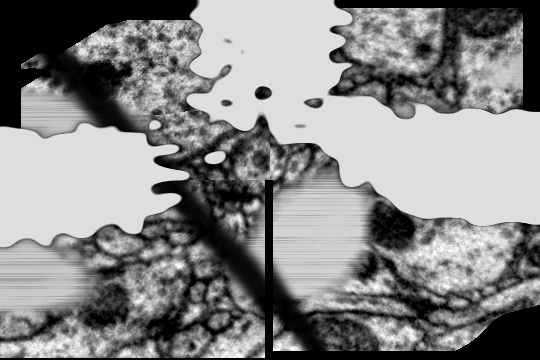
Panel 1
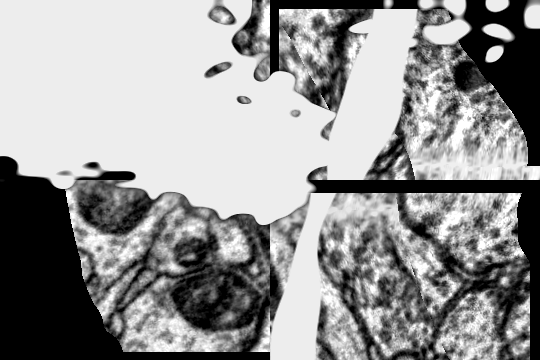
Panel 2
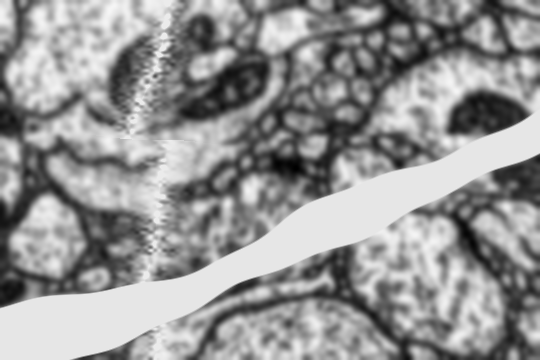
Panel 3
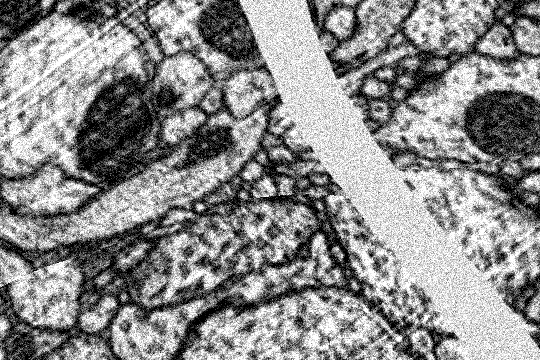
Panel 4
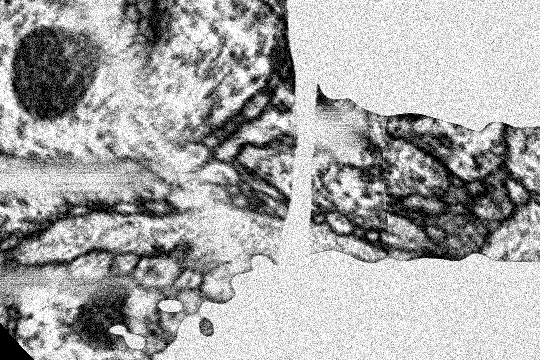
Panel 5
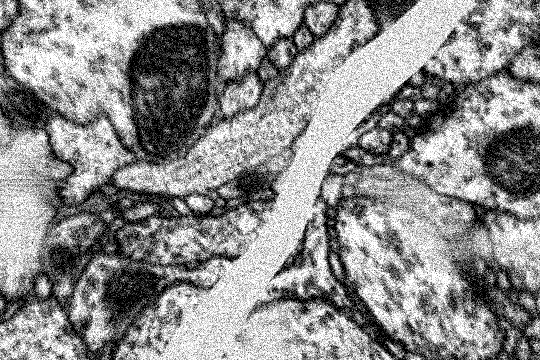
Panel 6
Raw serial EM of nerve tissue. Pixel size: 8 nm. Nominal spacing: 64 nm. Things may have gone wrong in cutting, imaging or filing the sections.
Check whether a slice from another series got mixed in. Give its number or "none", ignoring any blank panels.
none

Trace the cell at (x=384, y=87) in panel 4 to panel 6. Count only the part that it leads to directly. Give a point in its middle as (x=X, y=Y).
(x=390, y=121)

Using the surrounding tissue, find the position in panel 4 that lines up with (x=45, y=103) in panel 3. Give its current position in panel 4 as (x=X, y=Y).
(x=18, y=164)

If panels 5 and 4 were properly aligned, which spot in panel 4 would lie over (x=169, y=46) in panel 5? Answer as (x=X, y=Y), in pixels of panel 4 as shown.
(x=480, y=193)

